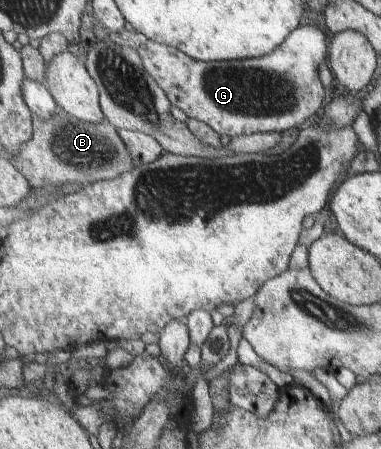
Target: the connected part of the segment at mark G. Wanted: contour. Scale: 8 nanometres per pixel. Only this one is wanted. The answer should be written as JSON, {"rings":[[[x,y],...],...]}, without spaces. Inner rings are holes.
{"rings":[[[94,18],[94,22],[94,36],[97,38],[97,43],[117,42],[120,46],[129,46],[137,50],[139,56],[143,58],[145,70],[159,82],[159,86],[165,90],[175,107],[181,109],[188,117],[209,124],[219,135],[228,136],[231,140],[234,137],[261,132],[281,133],[291,128],[297,129],[311,116],[315,117],[317,112],[323,109],[325,98],[330,96],[319,78],[319,66],[325,63],[327,58],[327,36],[313,21],[309,26],[293,30],[287,40],[277,50],[273,50],[272,54],[248,60],[217,62],[197,61],[176,47],[150,40],[145,34],[131,30],[129,24],[121,32],[109,32],[97,22],[97,18]]]}

